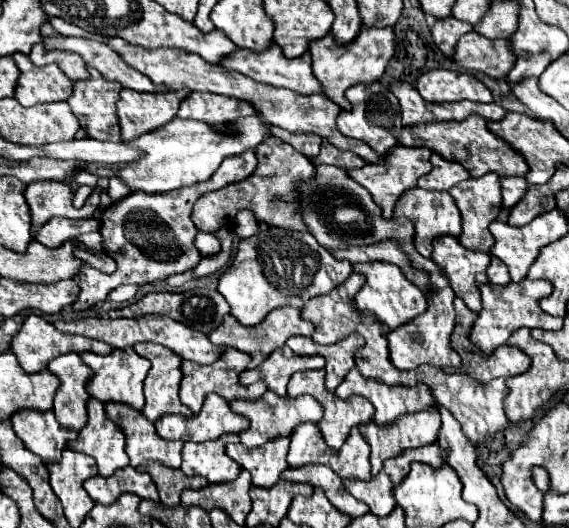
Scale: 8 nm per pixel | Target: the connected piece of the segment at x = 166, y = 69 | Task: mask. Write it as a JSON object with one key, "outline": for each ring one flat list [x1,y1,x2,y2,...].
{"outline":[[109,38,107,44,115,52,119,52,121,58,129,66,135,66,135,70,139,70,145,76,149,76,151,82,155,82,155,84,165,84,171,90,189,88,189,90,203,90,203,92,213,92,213,94,223,94,223,96,247,100,257,108,257,112,261,114,261,118,267,124,285,128,289,132,313,132,313,134,319,134,321,138,327,138,333,146,337,146,341,150,351,150,357,156,367,158,367,162,379,162,379,156,365,142,355,142,353,138,347,138,347,136,339,134,339,130,335,126,335,118,341,112,341,108,335,102,331,102,327,96,323,96,323,94,303,96,303,94,295,94,295,92,291,92,287,88,275,88,275,86,269,86,269,84,261,84,261,82,255,82,255,80,251,80,251,78,247,78,247,76,243,76,239,72,231,72,231,70,225,70,225,68,221,68,217,64,209,64,203,58,199,58,197,54,191,54,191,52,185,52,185,50,173,50,173,48,143,50,139,46,131,46,129,42,123,42,121,38]]}

